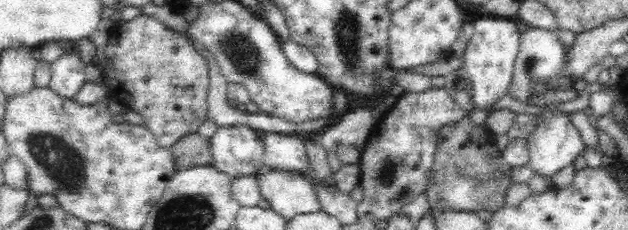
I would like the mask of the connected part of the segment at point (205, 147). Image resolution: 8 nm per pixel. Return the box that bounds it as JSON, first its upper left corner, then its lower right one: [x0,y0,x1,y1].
[171,133,213,169]

